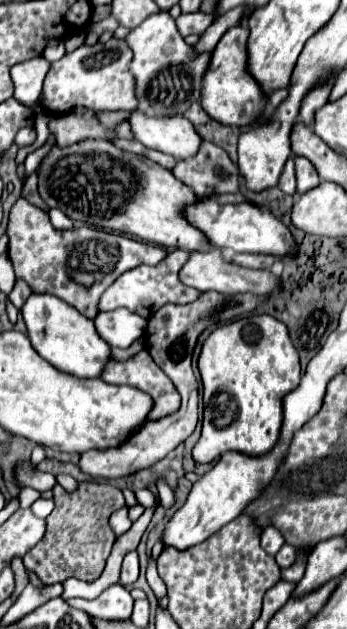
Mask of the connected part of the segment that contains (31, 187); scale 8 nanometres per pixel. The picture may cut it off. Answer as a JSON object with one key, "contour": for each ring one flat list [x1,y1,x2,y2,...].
{"contour":[[39,168,27,178,27,182,25,182,25,186,23,186,23,196,29,198,33,204,41,204,41,206,43,206,43,202,41,202,41,198,39,198,39,192,37,192,37,174,39,174]]}

